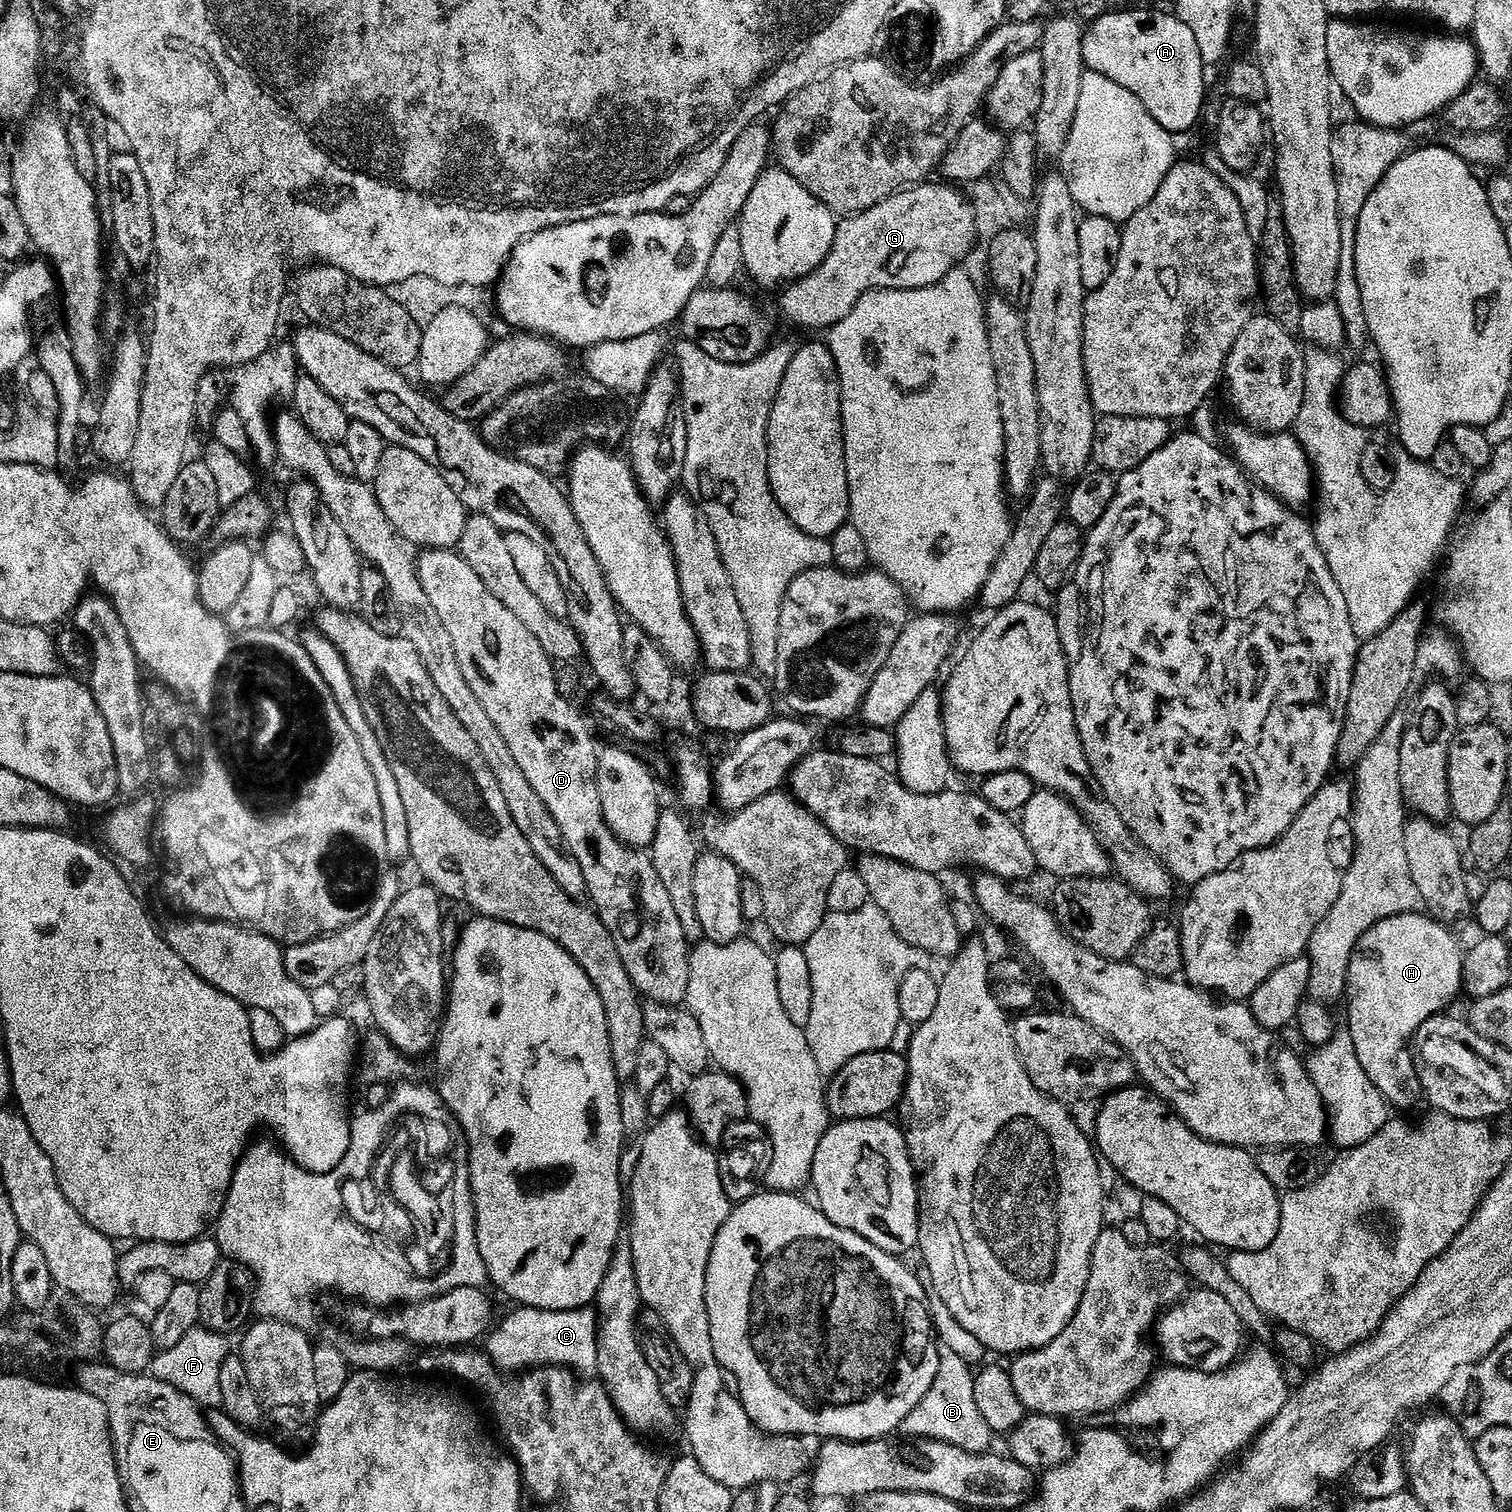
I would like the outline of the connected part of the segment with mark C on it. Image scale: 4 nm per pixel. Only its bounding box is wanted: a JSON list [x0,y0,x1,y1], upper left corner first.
[486,1306,600,1377]

